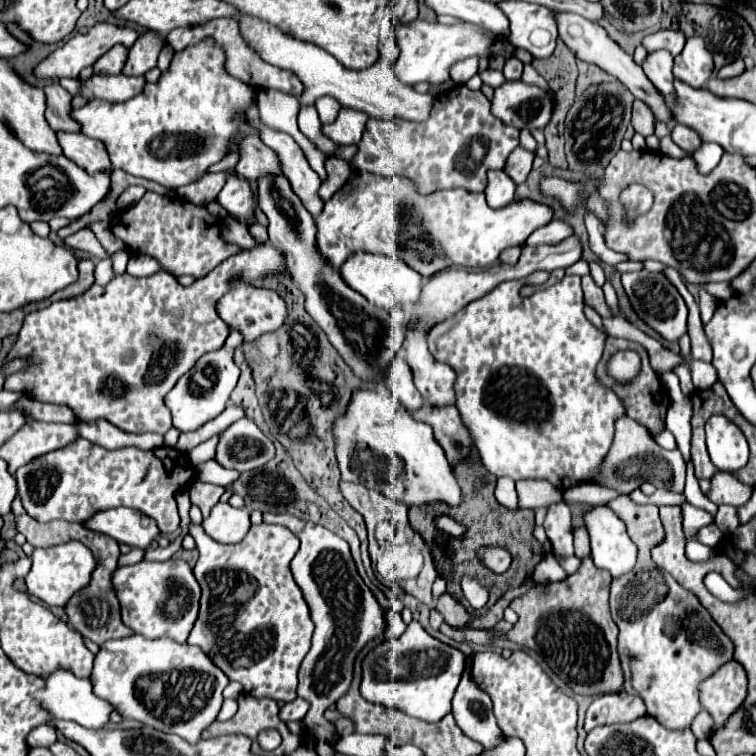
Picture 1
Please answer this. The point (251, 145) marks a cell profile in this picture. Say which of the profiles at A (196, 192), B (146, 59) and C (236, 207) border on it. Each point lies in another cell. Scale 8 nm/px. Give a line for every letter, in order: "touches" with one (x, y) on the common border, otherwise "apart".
A: touches (237, 155)
B: apart
C: touches (240, 176)

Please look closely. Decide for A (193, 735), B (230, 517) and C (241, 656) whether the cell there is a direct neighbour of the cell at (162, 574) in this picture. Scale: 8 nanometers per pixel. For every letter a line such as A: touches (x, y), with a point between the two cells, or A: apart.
A: touches (159, 636)
B: apart
C: touches (192, 627)

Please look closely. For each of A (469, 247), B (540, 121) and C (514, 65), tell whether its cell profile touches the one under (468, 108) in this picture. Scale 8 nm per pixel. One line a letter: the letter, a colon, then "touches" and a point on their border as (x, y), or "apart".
A: touches (414, 185)
B: touches (500, 119)
C: apart

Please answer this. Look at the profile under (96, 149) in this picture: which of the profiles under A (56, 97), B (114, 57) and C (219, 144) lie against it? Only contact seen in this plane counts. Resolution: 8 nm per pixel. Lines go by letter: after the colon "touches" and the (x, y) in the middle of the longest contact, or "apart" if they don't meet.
A: touches (67, 131)
B: apart
C: touches (100, 142)

